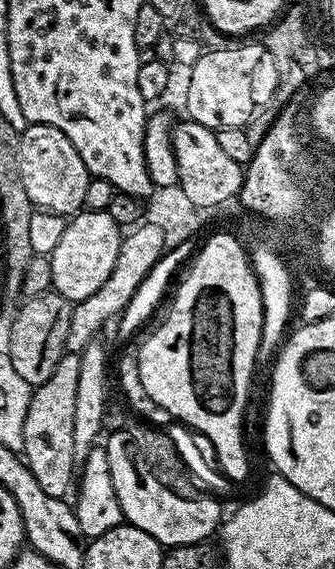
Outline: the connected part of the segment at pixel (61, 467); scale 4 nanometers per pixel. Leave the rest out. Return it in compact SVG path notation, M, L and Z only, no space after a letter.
M67 352L56 365L48 383L31 392L28 415L24 419L24 443L20 453L27 467L36 475L36 483L47 495L65 498L76 481L72 421L76 419L76 385L80 379L81 356Z

